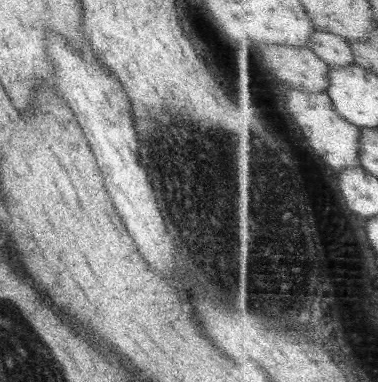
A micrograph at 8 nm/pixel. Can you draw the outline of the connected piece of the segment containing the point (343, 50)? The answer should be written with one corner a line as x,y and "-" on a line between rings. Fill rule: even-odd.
319,29
314,32
315,36
311,37
309,47
329,66
342,67
355,63
352,48
347,39
330,32
319,32

